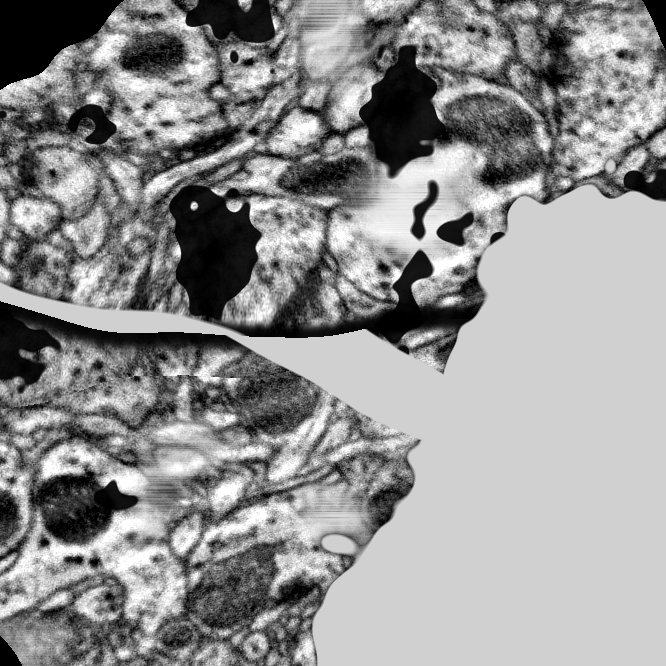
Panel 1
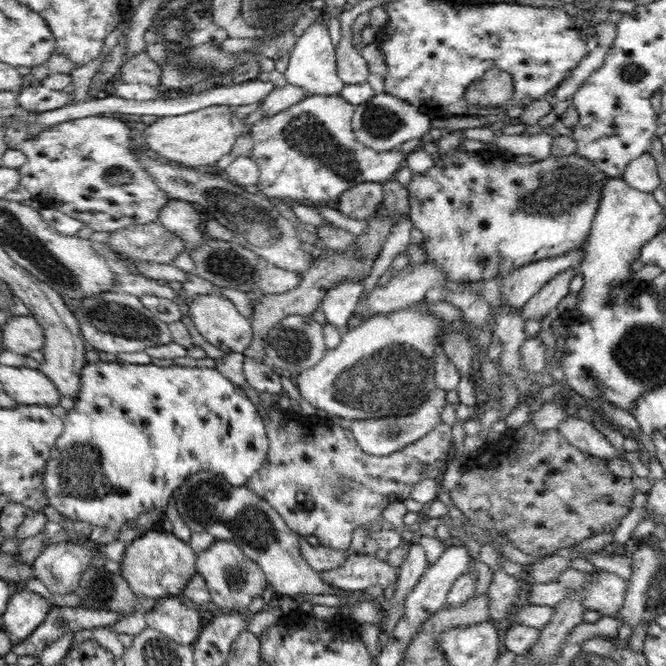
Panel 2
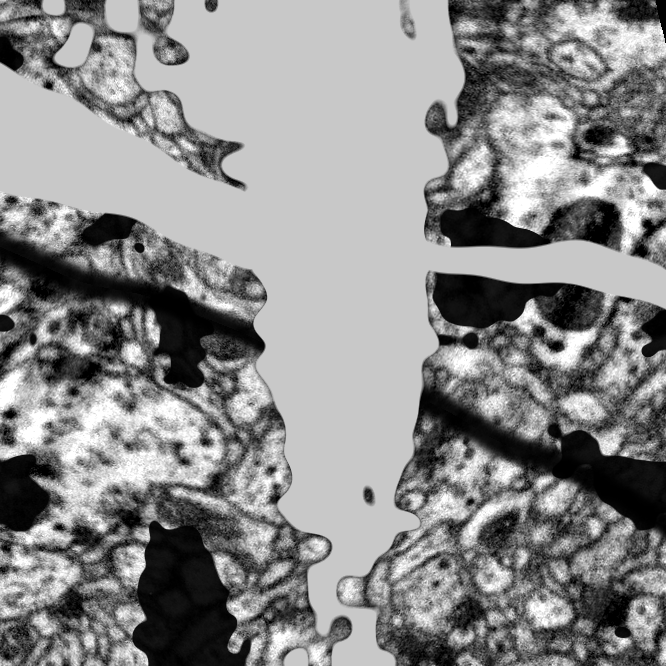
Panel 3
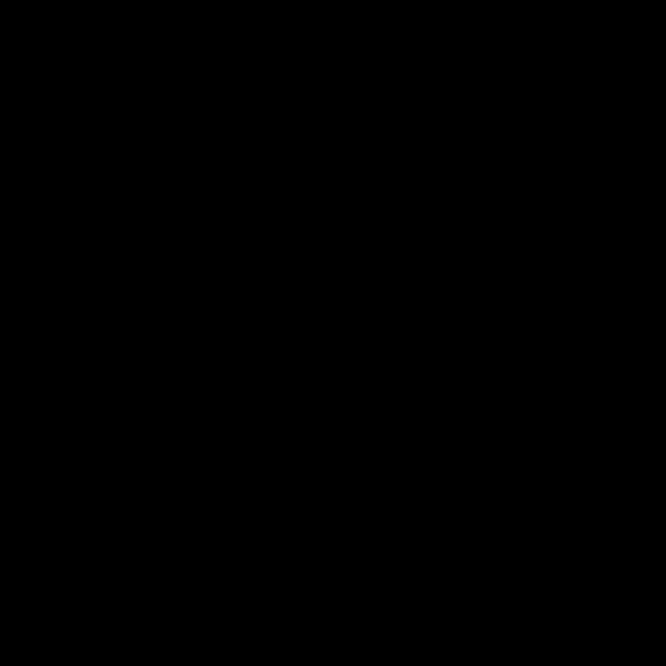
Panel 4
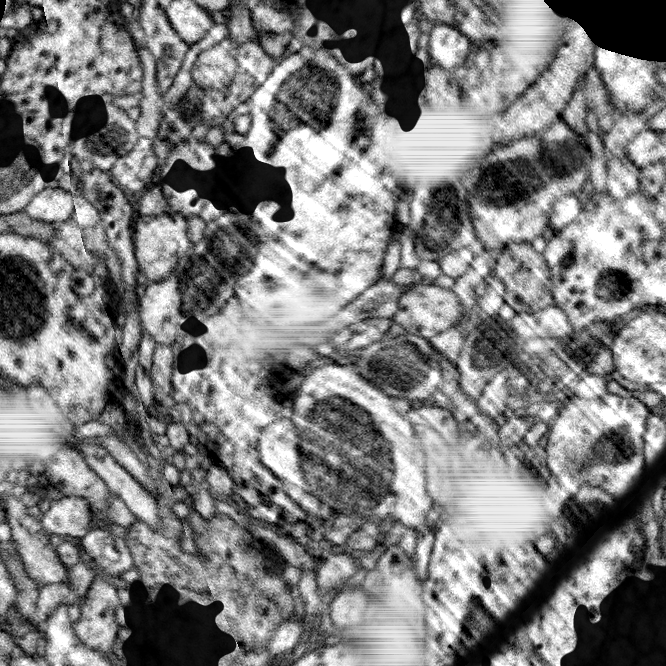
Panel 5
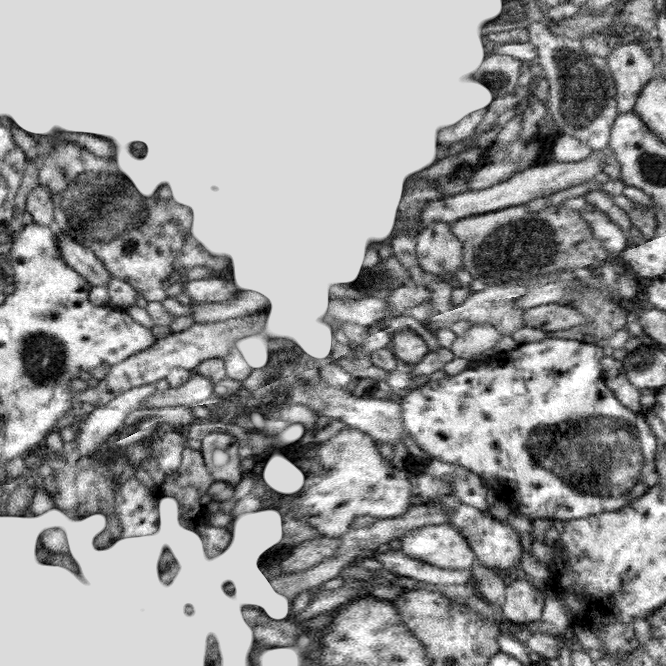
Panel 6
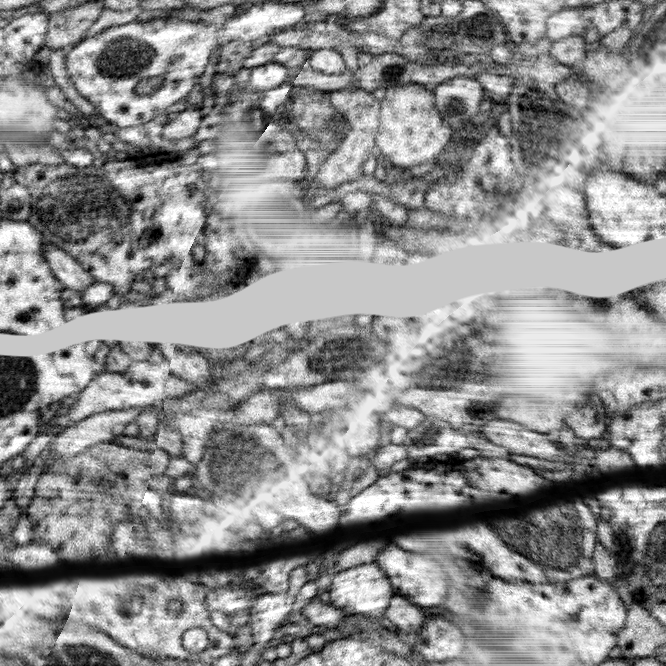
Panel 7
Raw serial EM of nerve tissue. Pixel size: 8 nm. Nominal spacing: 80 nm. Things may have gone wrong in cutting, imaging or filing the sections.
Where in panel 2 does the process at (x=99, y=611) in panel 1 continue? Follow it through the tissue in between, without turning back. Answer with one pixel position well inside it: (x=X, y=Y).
(x=662, y=249)

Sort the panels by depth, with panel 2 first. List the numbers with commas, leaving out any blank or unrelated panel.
2, 5, 1, 3, 7, 6

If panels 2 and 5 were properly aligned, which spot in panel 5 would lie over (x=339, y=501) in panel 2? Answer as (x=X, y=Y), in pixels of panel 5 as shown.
(x=209, y=394)

